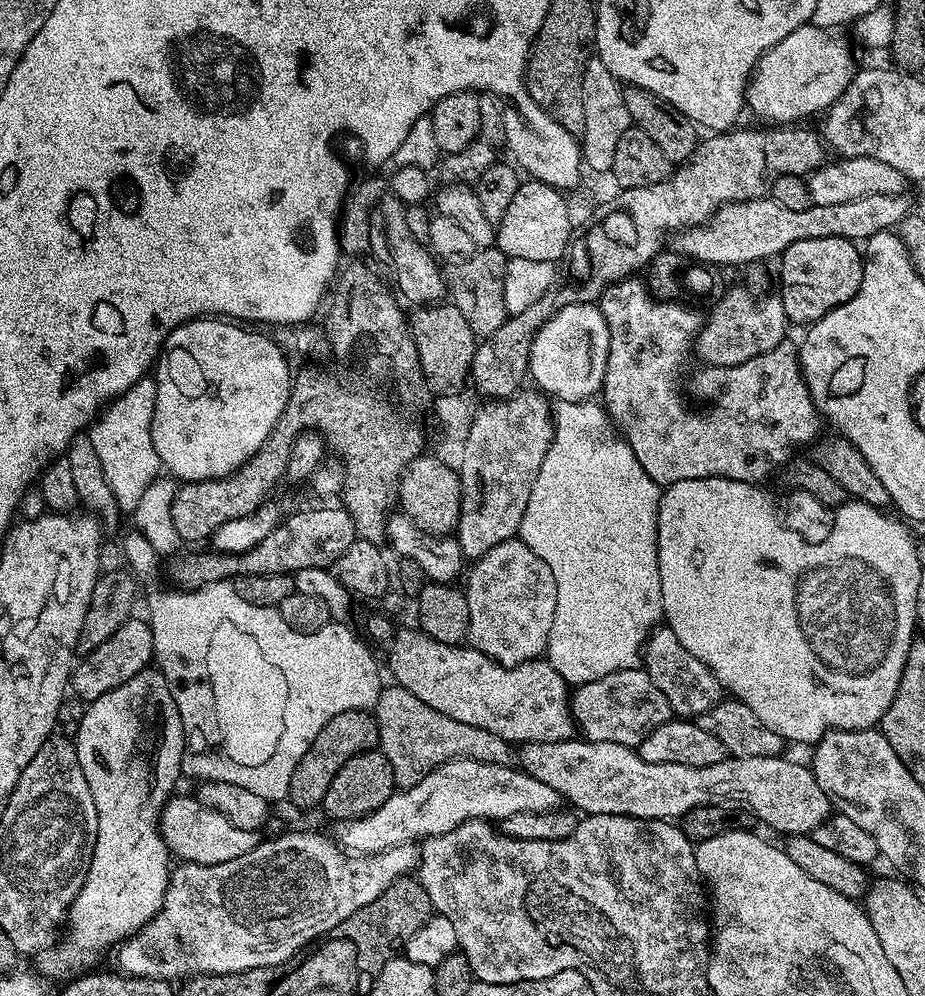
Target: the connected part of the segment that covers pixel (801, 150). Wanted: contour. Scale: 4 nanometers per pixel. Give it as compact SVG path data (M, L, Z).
M768 126L768 129L766 130L738 130L739 128L736 128L724 133L709 135L707 137L708 140L704 141L703 139L702 141L699 141L696 148L690 153L687 159L685 159L683 163L677 165L673 169L671 175L662 182L655 183L652 186L631 188L631 197L632 200L635 201L635 204L633 204L633 217L636 220L637 231L642 234L658 234L656 232L666 228L676 228L675 230L680 230L683 228L697 227L703 223L707 223L709 217L711 217L722 204L765 199L772 191L772 183L778 178L782 178L783 176L807 177L809 174L816 172L824 167L826 163L826 157L824 157L826 144L819 131L811 132L810 129L804 127L808 126Z

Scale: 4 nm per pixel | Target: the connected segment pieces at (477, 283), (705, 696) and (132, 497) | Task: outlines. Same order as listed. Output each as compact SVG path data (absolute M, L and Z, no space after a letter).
M481 248L470 258L466 258L457 264L447 265L447 295L450 302L466 318L466 323L477 338L483 338L494 334L502 322L509 318L506 310L506 266L509 257L505 256L499 248Z
M660 626L648 637L647 644L642 649L642 667L647 672L648 677L666 694L666 702L670 702L673 713L680 718L697 718L704 711L722 699L722 689L718 678L682 642L678 642L678 634L670 630L667 626Z
M146 374L109 403L87 433L90 442L94 444L99 461L102 462L103 473L114 492L117 506L124 514L134 512L146 488L162 472L158 450L154 450L152 441L152 419L157 398L155 379Z

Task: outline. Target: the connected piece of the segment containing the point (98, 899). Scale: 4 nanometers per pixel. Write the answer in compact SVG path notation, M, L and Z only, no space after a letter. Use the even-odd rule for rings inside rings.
M155 667L142 669L130 678L130 682L102 694L102 698L91 701L85 708L88 709L76 728L74 743L78 766L82 766L86 786L91 786L94 794L94 810L98 814L96 845L86 882L66 913L68 948L39 957L46 975L68 976L64 978L72 978L91 969L88 967L99 958L100 952L106 951L111 944L119 945L129 936L134 936L159 914L170 879L170 851L160 833L160 815L177 791L176 779L182 776L184 752L183 724L178 706L170 694L166 678Z

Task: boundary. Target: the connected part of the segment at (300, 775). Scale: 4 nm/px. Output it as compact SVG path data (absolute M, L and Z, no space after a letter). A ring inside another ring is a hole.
M367 711L343 712L330 722L326 722L324 729L314 738L310 750L302 754L302 758L296 764L294 774L290 778L290 786L287 797L302 809L319 809L324 802L326 790L330 790L330 782L334 782L334 774L363 752L373 751L376 744L382 740L382 728L376 725L376 720Z

